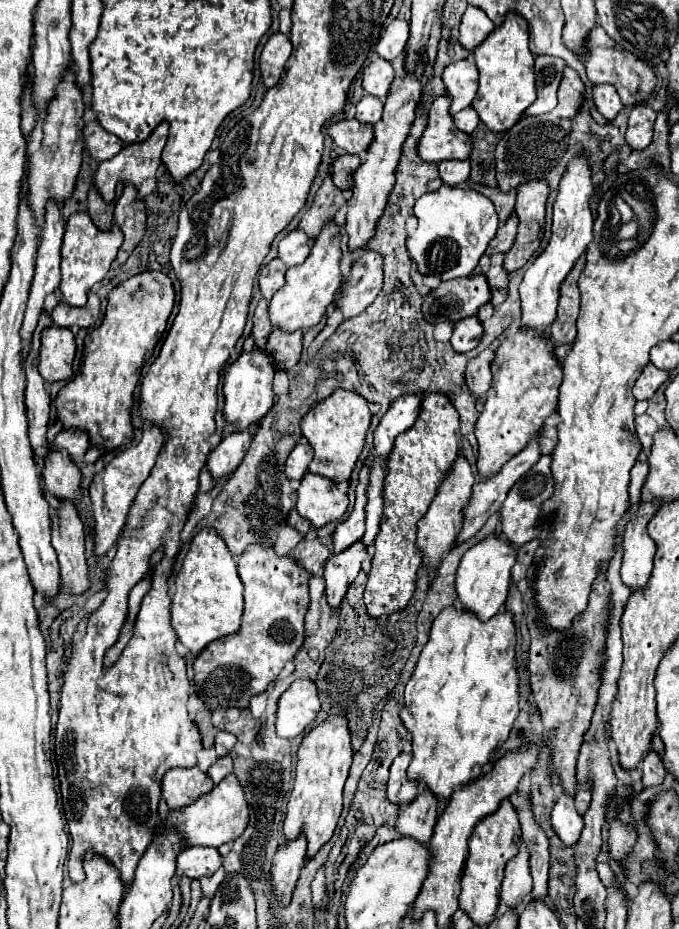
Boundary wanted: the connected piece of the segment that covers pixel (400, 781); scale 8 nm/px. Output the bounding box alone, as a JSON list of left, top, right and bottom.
[388,753,418,805]

